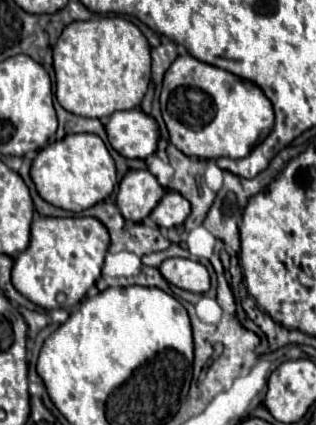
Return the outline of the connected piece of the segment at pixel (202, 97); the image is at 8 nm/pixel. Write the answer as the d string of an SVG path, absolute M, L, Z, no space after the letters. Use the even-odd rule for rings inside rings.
M179 56L165 74L161 88L161 112L169 140L185 156L215 160L219 156L245 158L273 128L273 106L259 86L247 86L243 78L209 66L193 56Z

